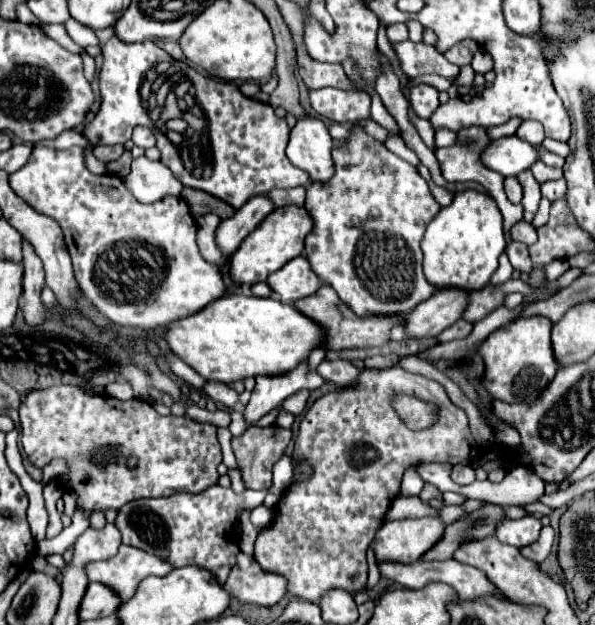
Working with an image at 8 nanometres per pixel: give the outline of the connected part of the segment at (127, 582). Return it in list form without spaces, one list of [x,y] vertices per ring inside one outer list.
[[[123,544],[117,556],[103,560],[103,562],[89,562],[85,566],[89,582],[101,582],[109,586],[121,602],[133,596],[139,582],[147,576],[165,576],[173,568],[167,566],[163,560],[147,554],[139,548]]]

